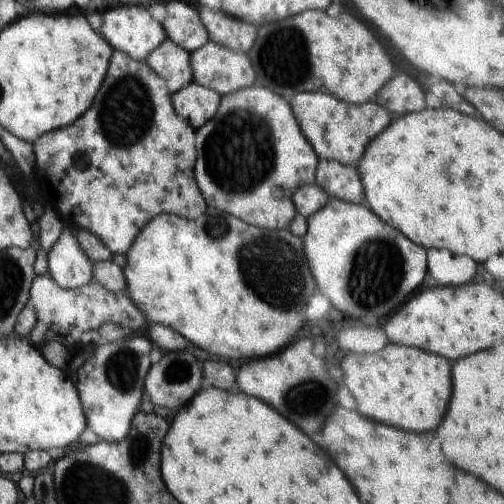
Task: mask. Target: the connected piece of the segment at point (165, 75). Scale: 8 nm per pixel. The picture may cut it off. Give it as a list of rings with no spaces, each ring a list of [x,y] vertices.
[[[166,37],[157,48],[149,54],[145,61],[160,78],[163,78],[166,81],[166,86],[172,94],[193,82],[192,69],[190,66],[190,53],[181,46],[174,44],[168,37]]]

